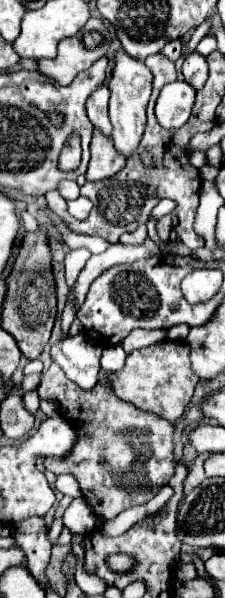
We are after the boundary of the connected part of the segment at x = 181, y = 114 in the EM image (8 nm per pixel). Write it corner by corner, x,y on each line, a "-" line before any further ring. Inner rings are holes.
184,80
166,84
156,100
156,120
162,128
180,128
190,118
196,92

